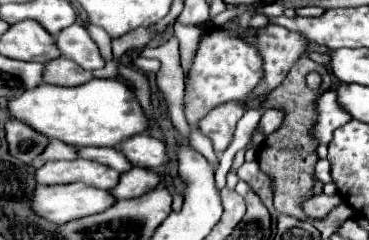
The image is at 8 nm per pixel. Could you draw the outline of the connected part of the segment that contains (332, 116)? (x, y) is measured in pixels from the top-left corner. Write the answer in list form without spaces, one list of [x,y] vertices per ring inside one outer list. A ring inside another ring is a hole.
[[[328,90],[318,102],[318,122],[314,126],[314,136],[322,142],[328,144],[332,140],[332,132],[346,122],[352,120],[352,116],[338,104],[338,94],[336,90]]]

